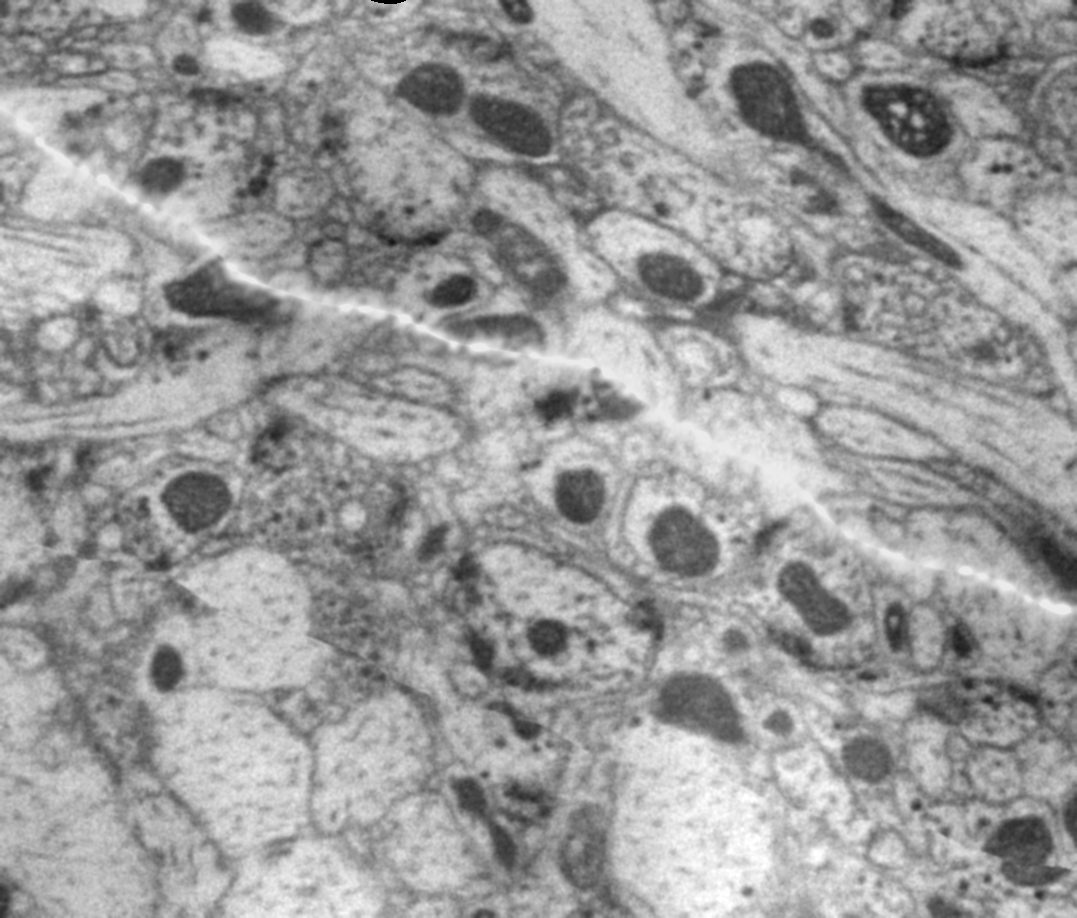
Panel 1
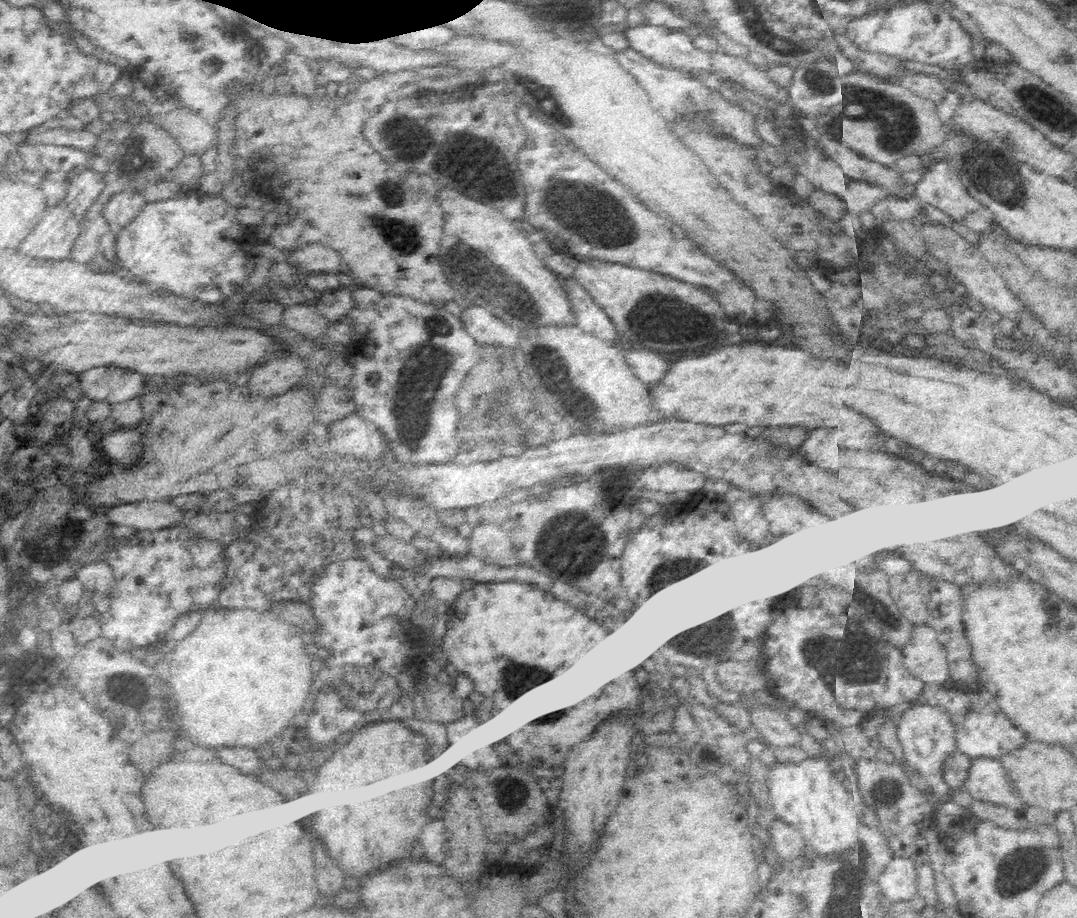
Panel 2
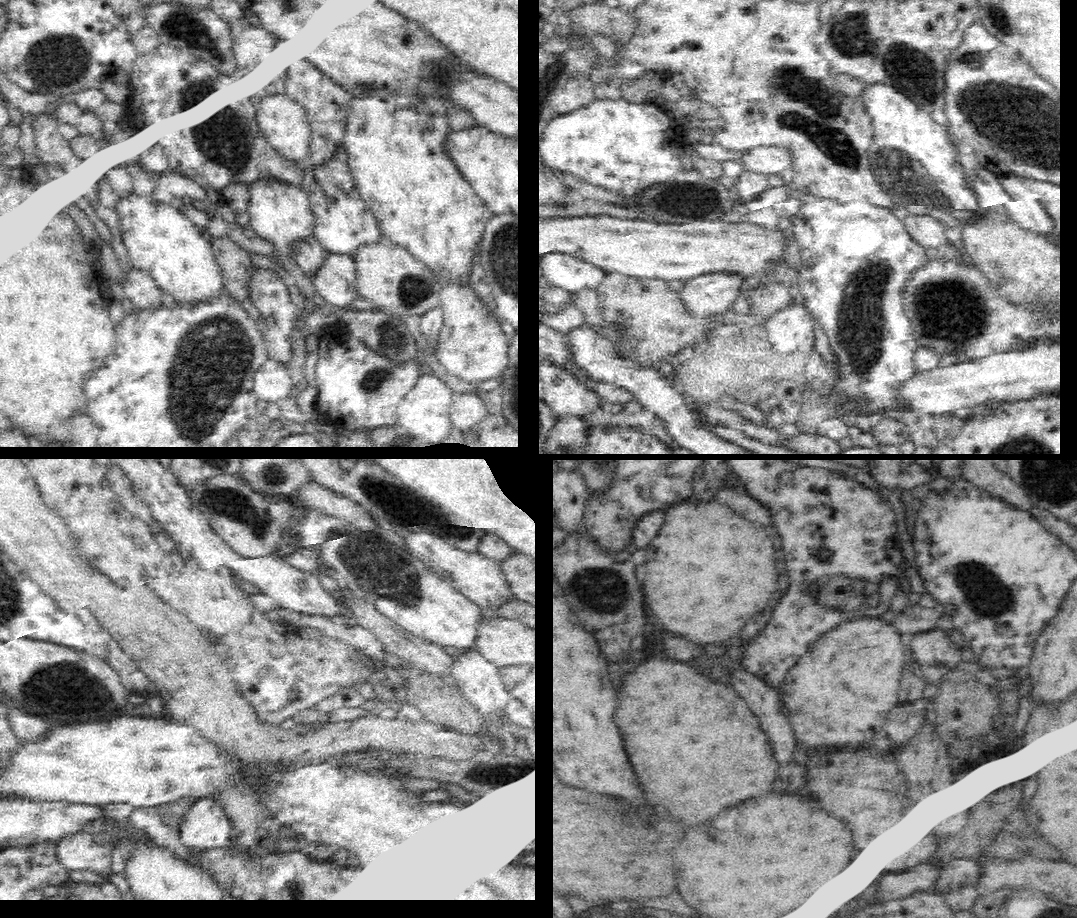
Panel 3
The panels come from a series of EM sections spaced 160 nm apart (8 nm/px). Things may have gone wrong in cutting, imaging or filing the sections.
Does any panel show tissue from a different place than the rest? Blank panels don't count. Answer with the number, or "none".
none

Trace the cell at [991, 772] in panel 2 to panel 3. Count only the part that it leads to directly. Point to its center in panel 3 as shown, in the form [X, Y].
[338, 282]

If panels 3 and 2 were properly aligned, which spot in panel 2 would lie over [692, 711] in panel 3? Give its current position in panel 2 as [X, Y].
[226, 812]

